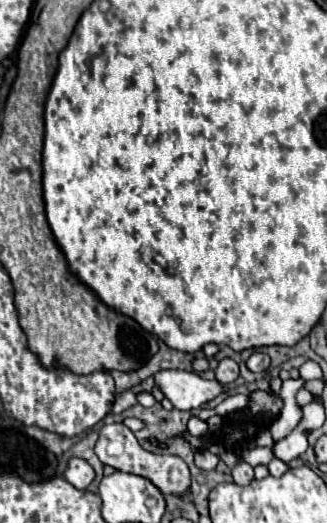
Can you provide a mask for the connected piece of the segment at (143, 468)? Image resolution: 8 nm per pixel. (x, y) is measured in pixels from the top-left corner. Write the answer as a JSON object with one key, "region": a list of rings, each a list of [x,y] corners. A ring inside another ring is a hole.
{"region":[[[122,423],[102,425],[94,451],[104,465],[110,465],[110,467],[124,471],[124,473],[134,473],[134,475],[146,477],[148,481],[152,481],[162,491],[162,495],[184,497],[190,491],[190,469],[188,469],[188,465],[176,455],[160,455],[160,453],[144,451],[140,447],[138,439],[134,437],[134,433]]]}

